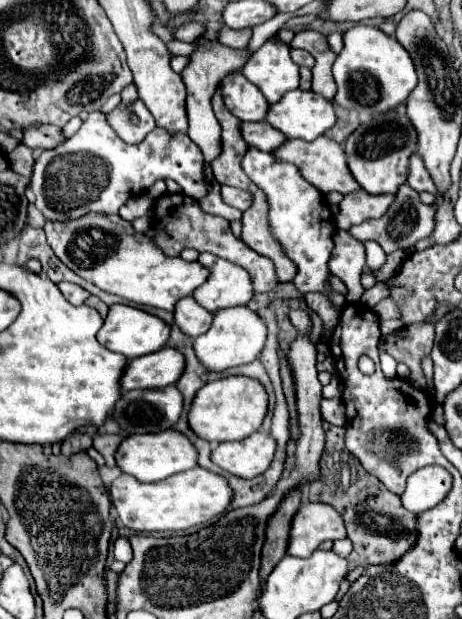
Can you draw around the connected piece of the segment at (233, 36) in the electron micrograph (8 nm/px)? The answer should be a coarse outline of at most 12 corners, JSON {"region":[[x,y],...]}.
{"region":[[222,28],[218,42],[230,48],[246,48],[252,30]]}

